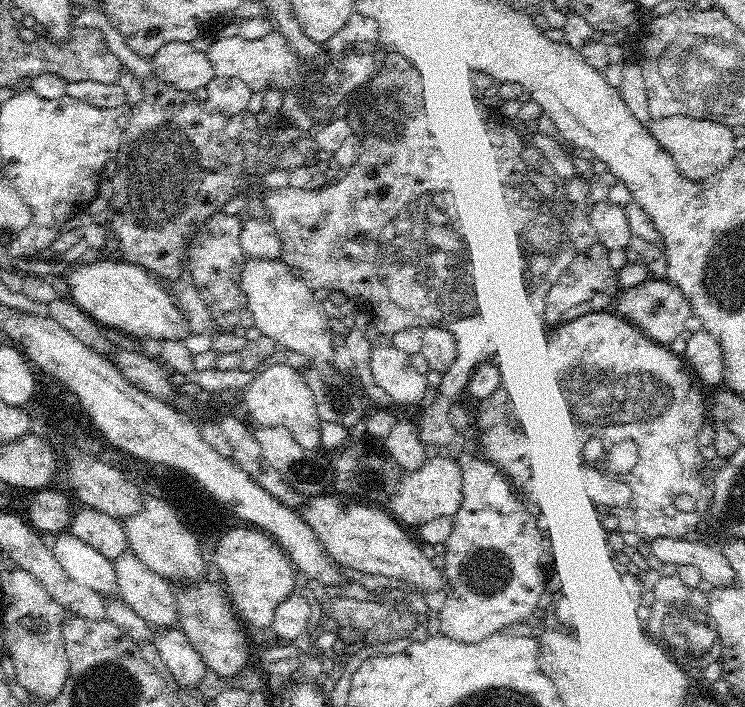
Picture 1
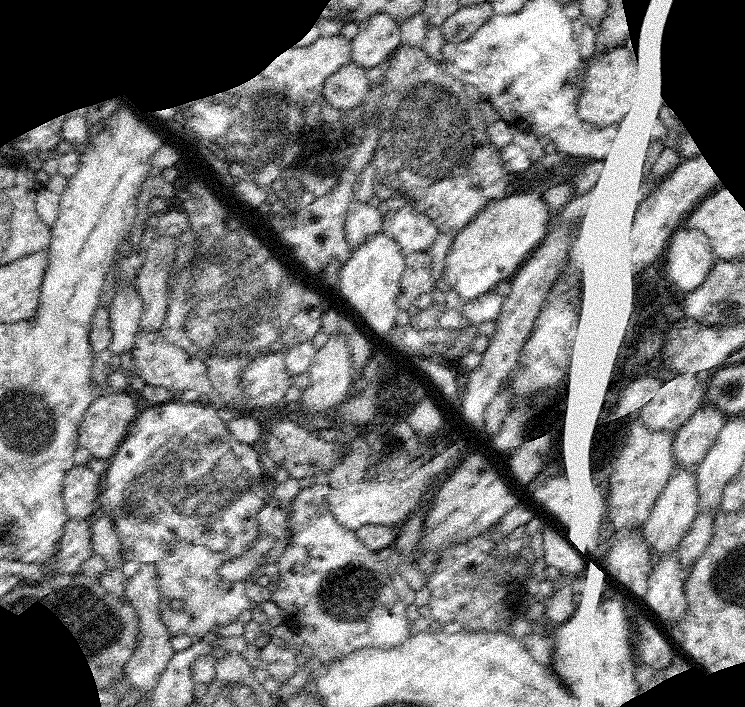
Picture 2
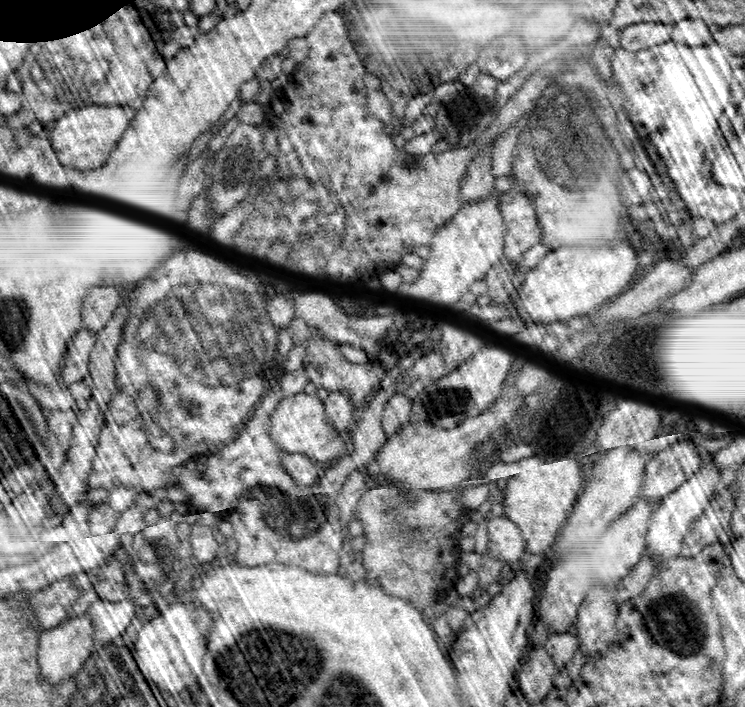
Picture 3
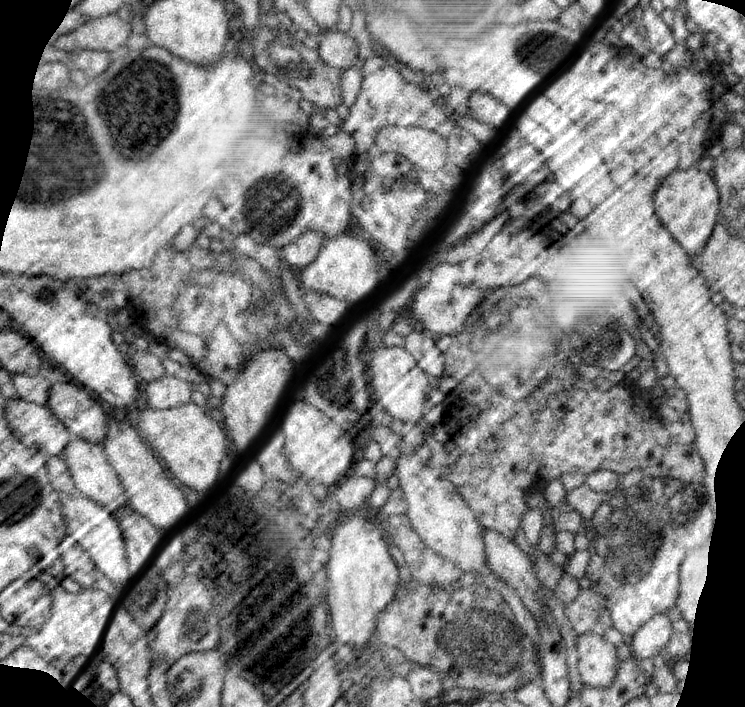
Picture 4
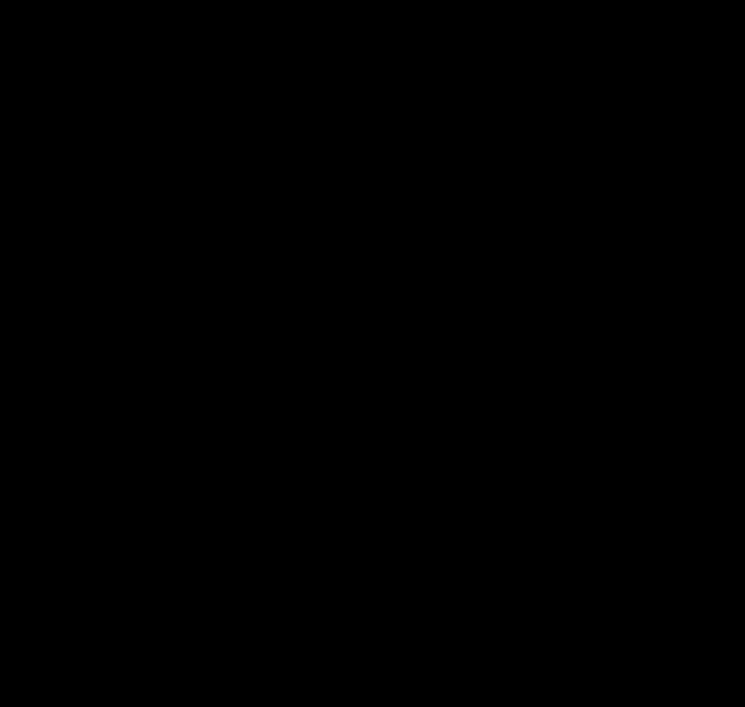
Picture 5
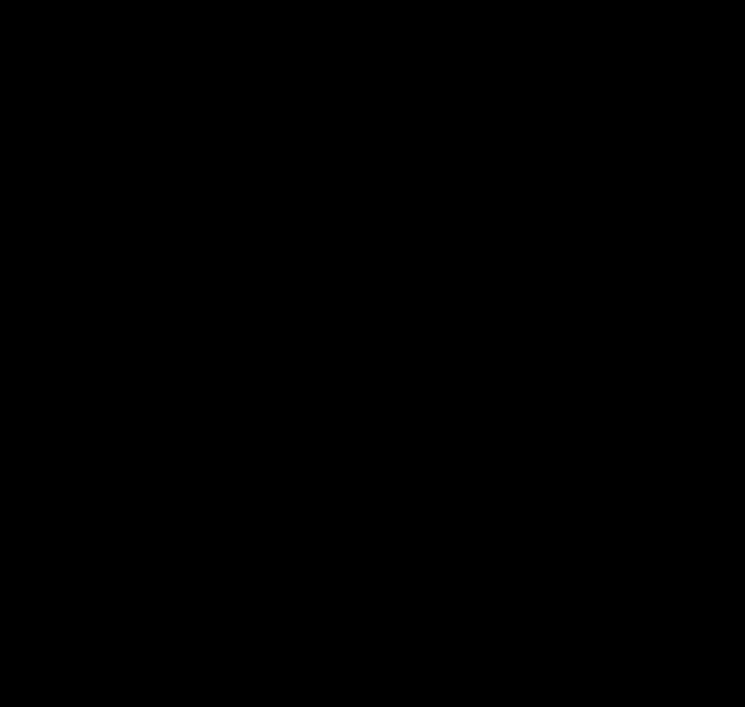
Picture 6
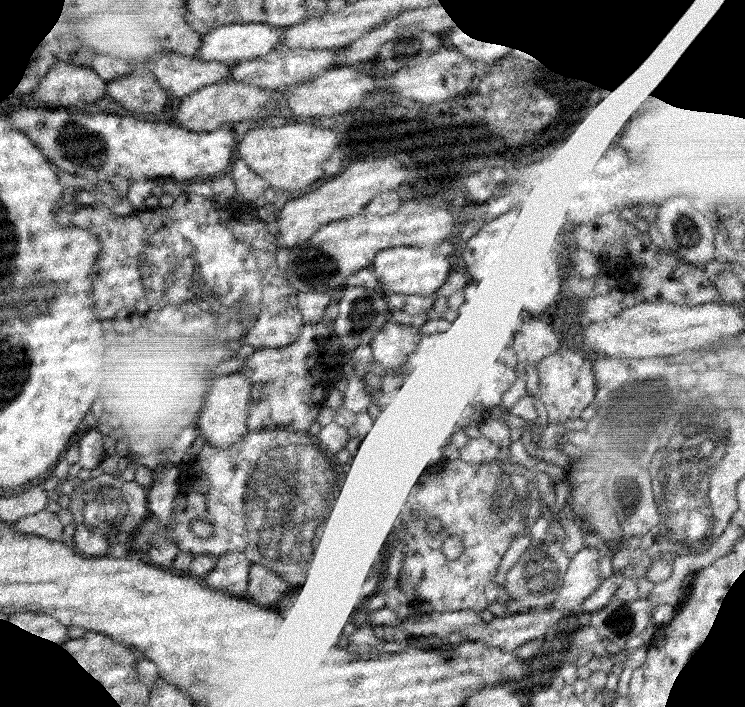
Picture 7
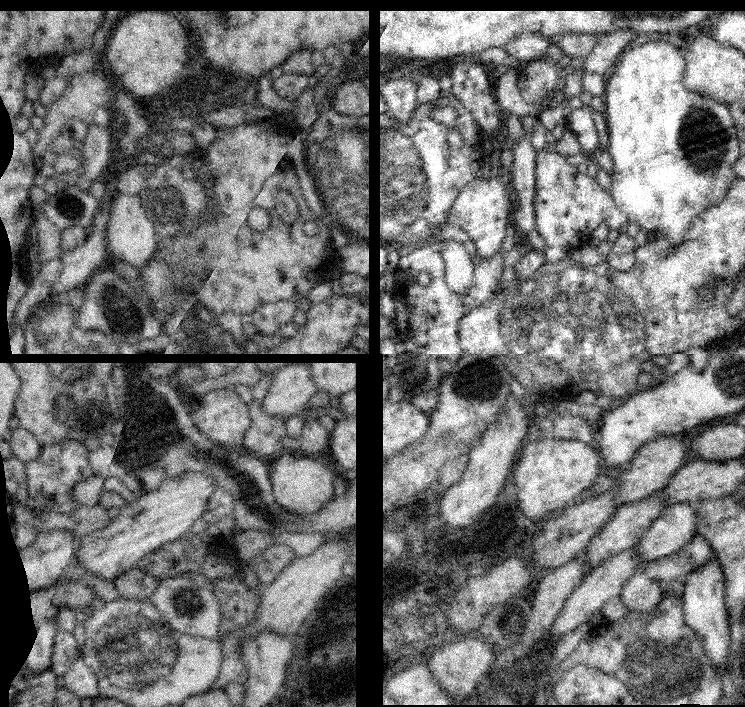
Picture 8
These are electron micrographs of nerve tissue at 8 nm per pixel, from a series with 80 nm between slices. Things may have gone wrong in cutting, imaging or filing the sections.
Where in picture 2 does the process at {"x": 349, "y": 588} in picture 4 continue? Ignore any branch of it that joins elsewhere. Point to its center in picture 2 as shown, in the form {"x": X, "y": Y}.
{"x": 488, "y": 250}

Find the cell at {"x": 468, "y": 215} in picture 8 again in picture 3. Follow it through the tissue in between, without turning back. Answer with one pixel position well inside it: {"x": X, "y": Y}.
{"x": 298, "y": 423}

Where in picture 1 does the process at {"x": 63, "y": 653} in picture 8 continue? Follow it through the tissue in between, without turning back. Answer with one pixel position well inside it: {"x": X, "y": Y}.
{"x": 102, "y": 96}

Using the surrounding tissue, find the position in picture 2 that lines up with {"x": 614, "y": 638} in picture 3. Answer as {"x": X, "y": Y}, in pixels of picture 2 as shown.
{"x": 690, "y": 615}

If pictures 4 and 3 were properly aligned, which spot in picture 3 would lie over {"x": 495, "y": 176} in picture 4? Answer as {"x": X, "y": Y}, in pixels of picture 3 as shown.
{"x": 159, "y": 271}

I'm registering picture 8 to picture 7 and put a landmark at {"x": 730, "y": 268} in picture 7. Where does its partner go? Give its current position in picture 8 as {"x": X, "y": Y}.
{"x": 136, "y": 596}

